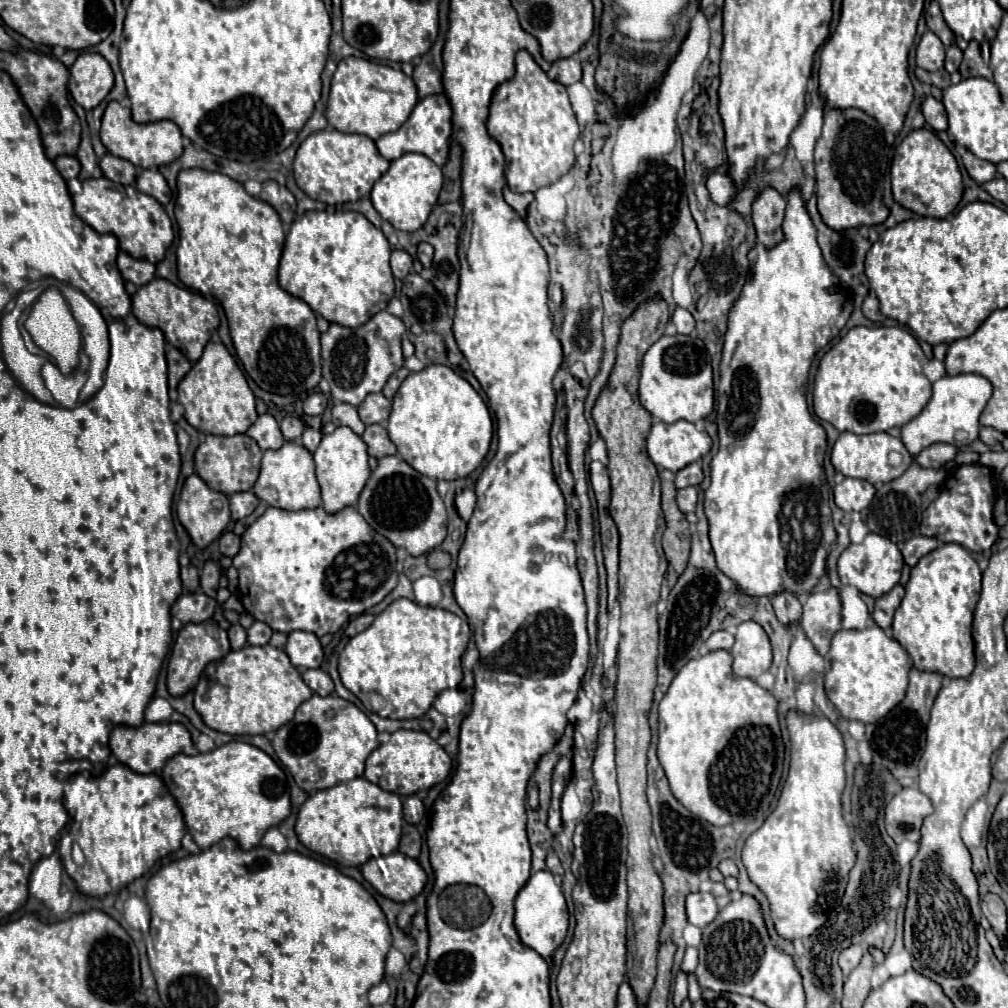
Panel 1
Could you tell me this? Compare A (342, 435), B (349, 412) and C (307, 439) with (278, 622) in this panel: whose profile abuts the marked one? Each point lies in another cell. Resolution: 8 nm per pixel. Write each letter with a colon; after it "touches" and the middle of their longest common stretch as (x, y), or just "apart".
A: touches (337, 511)
B: apart
C: apart

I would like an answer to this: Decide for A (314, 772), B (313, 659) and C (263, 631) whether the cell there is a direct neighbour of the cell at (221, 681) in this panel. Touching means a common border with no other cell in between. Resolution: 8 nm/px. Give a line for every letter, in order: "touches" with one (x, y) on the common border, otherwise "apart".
A: touches (294, 712)
B: touches (290, 661)
C: touches (257, 645)

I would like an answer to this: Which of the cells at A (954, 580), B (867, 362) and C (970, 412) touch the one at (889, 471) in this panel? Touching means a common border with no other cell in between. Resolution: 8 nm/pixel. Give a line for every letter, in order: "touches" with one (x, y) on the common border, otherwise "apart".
A: apart
B: touches (865, 433)
C: touches (905, 447)

